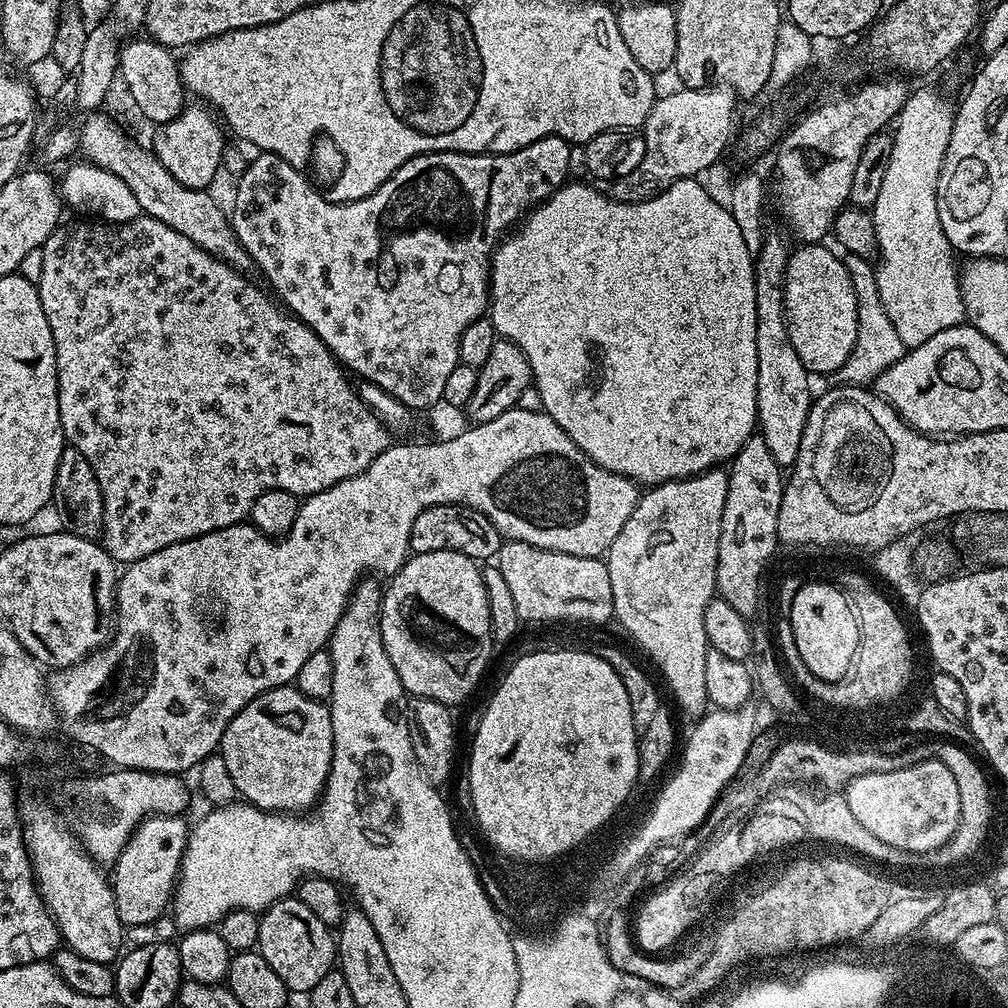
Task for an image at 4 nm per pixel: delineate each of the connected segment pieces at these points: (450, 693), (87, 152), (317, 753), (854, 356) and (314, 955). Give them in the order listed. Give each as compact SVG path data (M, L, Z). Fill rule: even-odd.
M454 550L417 552L409 555L387 584L380 602L382 646L390 654L394 670L398 670L405 693L409 697L430 698L445 706L462 703L479 686L494 645L490 602L481 565Z
M88 114L83 117L79 149L84 154L83 159L102 170L110 170L114 178L122 178L122 182L130 186L130 194L138 198L138 206L143 215L158 222L166 222L170 230L186 234L190 242L230 267L251 269L252 259L234 234L229 213L220 209L220 204L211 196L211 191L182 186L182 182L178 182L178 178L174 178L174 174L170 174L170 170L166 170L166 166L162 166L162 162L158 162L158 158L139 139L131 140L110 117L100 115Z
M295 686L272 688L256 696L226 726L218 755L226 762L237 793L262 812L300 814L319 801L331 772L334 754L334 726L327 703L302 694Z
M851 254L843 257L846 270L854 282L854 290L858 298L858 338L854 338L854 350L850 350L850 358L841 366L838 376L841 381L857 386L868 386L877 380L894 362L898 362L905 354L902 338L898 338L898 330L886 318L882 298L878 298L876 270L873 261L866 256Z
M285 898L264 909L260 916L258 951L266 962L270 962L274 974L282 978L292 994L311 992L321 978L326 978L326 974L333 971L338 960L333 929L324 925L310 910L310 906L298 898Z

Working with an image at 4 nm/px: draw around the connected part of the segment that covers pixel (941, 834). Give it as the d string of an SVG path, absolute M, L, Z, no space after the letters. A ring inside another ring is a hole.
M935 758L917 764L908 762L889 772L862 774L846 785L846 799L850 810L854 813L854 818L858 818L858 822L862 822L862 826L866 826L870 834L882 838L886 846L894 846L909 854L923 854L930 850L938 850L960 825L958 782L954 782L954 774L946 770L942 761Z

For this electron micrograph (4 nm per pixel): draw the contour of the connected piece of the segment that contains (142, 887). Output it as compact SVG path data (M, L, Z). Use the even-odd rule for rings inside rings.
M183 815L148 817L133 830L132 837L116 859L110 872L110 887L118 906L118 918L129 929L152 924L163 912L169 911L190 831L189 821L184 819Z

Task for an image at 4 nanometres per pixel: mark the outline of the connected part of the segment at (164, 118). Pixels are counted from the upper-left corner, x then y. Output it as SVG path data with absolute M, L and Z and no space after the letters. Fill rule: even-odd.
M151 38L144 40L128 40L121 47L119 75L128 92L133 96L137 109L142 116L151 120L154 125L170 122L186 106L186 89L180 77L180 66L173 49L165 48L164 45Z

